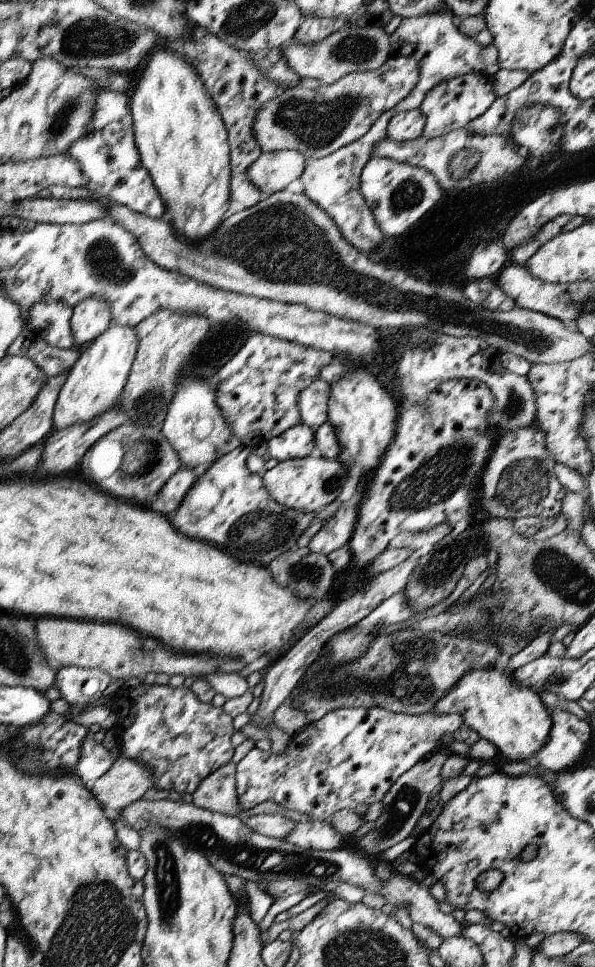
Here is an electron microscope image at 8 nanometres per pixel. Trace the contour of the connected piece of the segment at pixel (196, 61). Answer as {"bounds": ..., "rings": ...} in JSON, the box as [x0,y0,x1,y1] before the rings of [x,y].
{"bounds":[161,25,284,217],"rings":[[[194,25],[194,32],[190,38],[184,38],[184,40],[180,38],[172,40],[172,42],[164,41],[161,44],[168,50],[184,56],[186,62],[194,64],[196,72],[200,74],[200,80],[204,82],[206,92],[214,100],[223,119],[230,146],[229,158],[232,174],[230,203],[226,215],[229,217],[231,214],[259,204],[265,197],[249,182],[248,176],[246,176],[249,165],[256,162],[258,156],[262,154],[261,144],[258,144],[258,140],[254,138],[252,124],[256,120],[256,114],[262,110],[262,106],[266,102],[270,102],[272,98],[276,98],[284,88],[276,82],[264,78],[260,68],[254,64],[254,60],[250,58],[247,51],[231,48],[214,34],[210,34],[206,29],[196,25]]]}

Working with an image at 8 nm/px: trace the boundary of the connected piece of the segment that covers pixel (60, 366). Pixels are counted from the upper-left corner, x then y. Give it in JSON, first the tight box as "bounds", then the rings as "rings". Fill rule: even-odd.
{"bounds":[25,337,80,378],"rings":[[[34,337],[25,356],[30,358],[48,378],[69,372],[76,364],[76,360],[80,358],[80,350],[78,347],[56,348],[47,344],[43,339]]]}

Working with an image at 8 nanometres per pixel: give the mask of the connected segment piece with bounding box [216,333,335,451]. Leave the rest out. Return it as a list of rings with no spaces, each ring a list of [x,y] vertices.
[[[263,333],[250,336],[236,355],[218,370],[218,387],[216,388],[216,403],[222,412],[224,420],[230,422],[230,430],[250,450],[261,443],[268,443],[270,438],[281,436],[286,430],[302,423],[298,412],[298,394],[308,384],[318,379],[318,374],[324,366],[334,362],[334,355],[328,351],[303,346],[298,342],[287,342],[283,339]]]

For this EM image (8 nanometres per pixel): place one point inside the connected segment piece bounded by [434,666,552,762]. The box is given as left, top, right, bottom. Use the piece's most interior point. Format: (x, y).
(515, 720)

